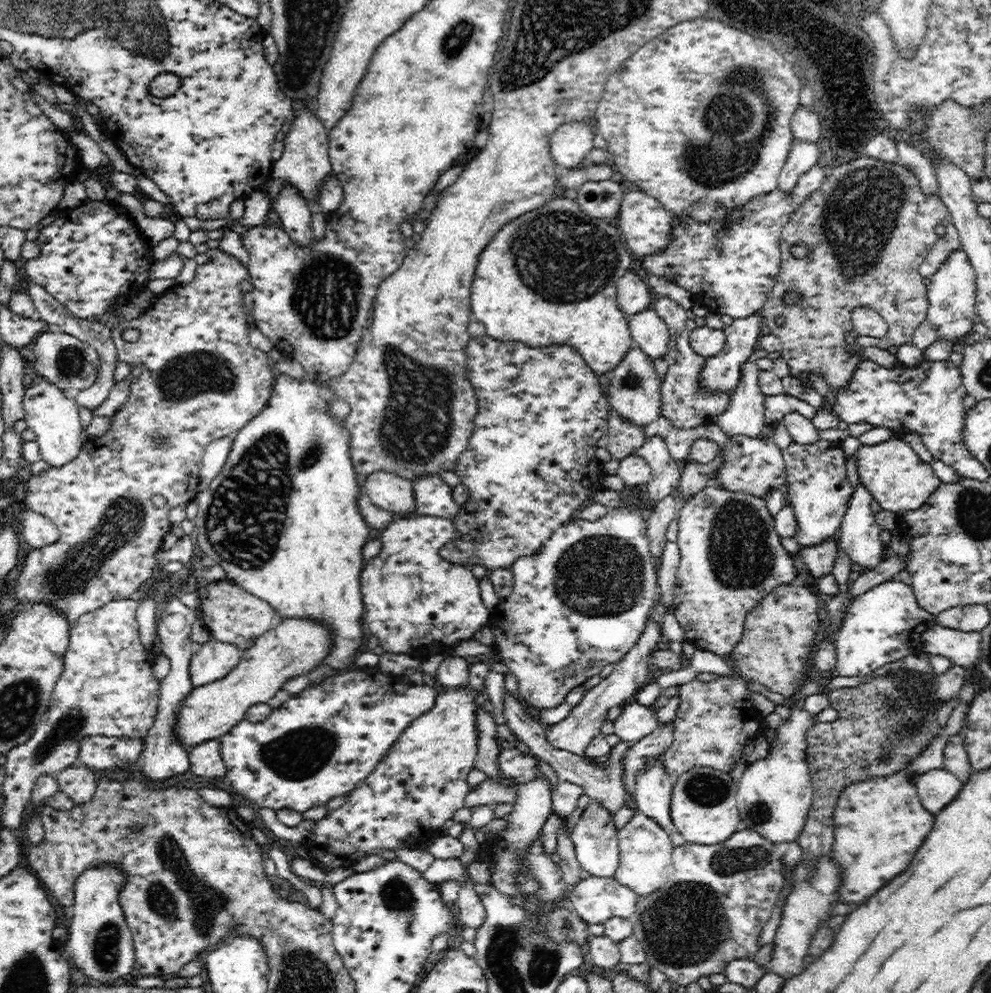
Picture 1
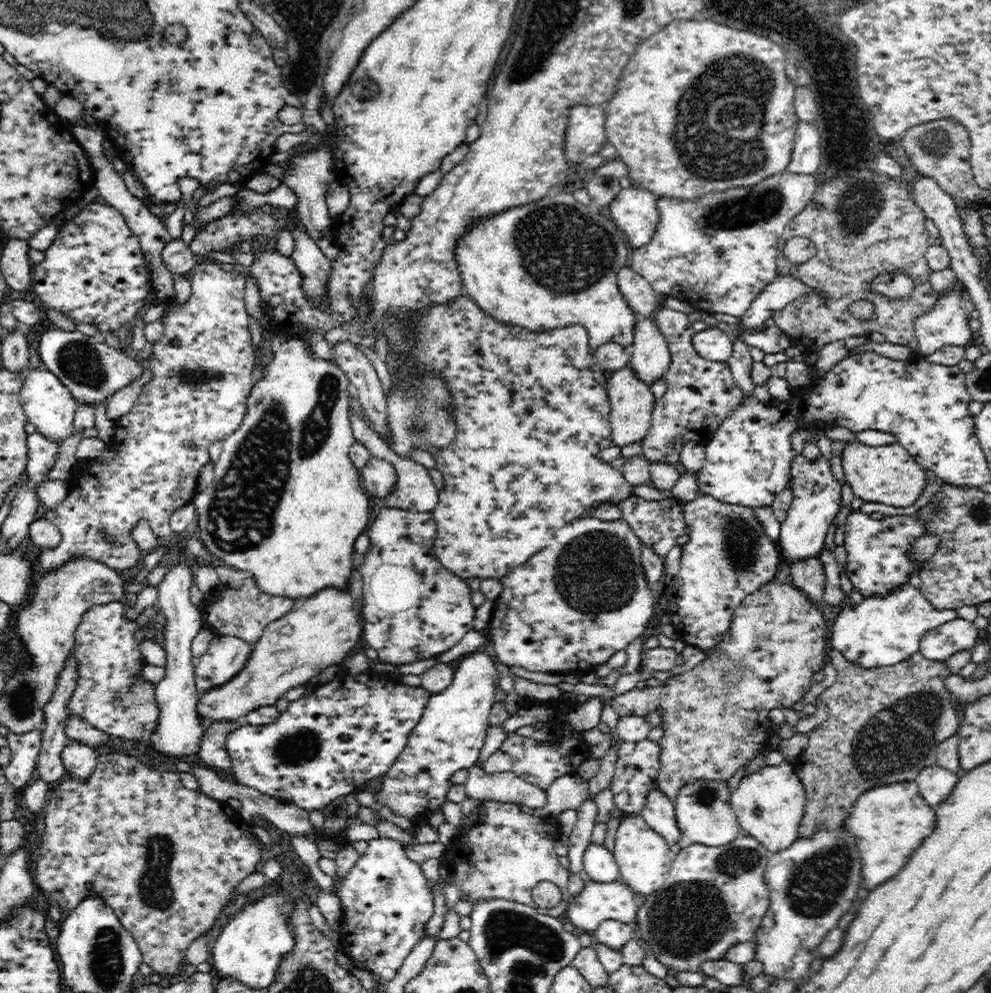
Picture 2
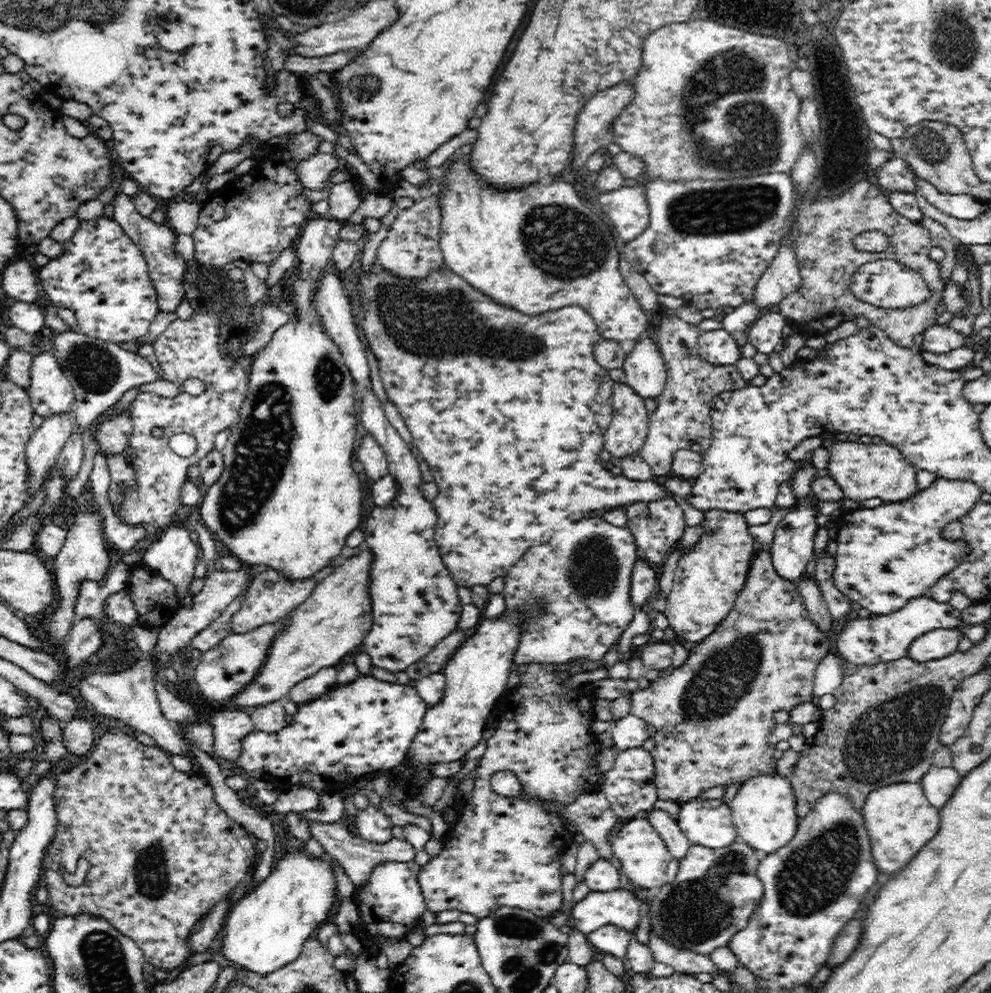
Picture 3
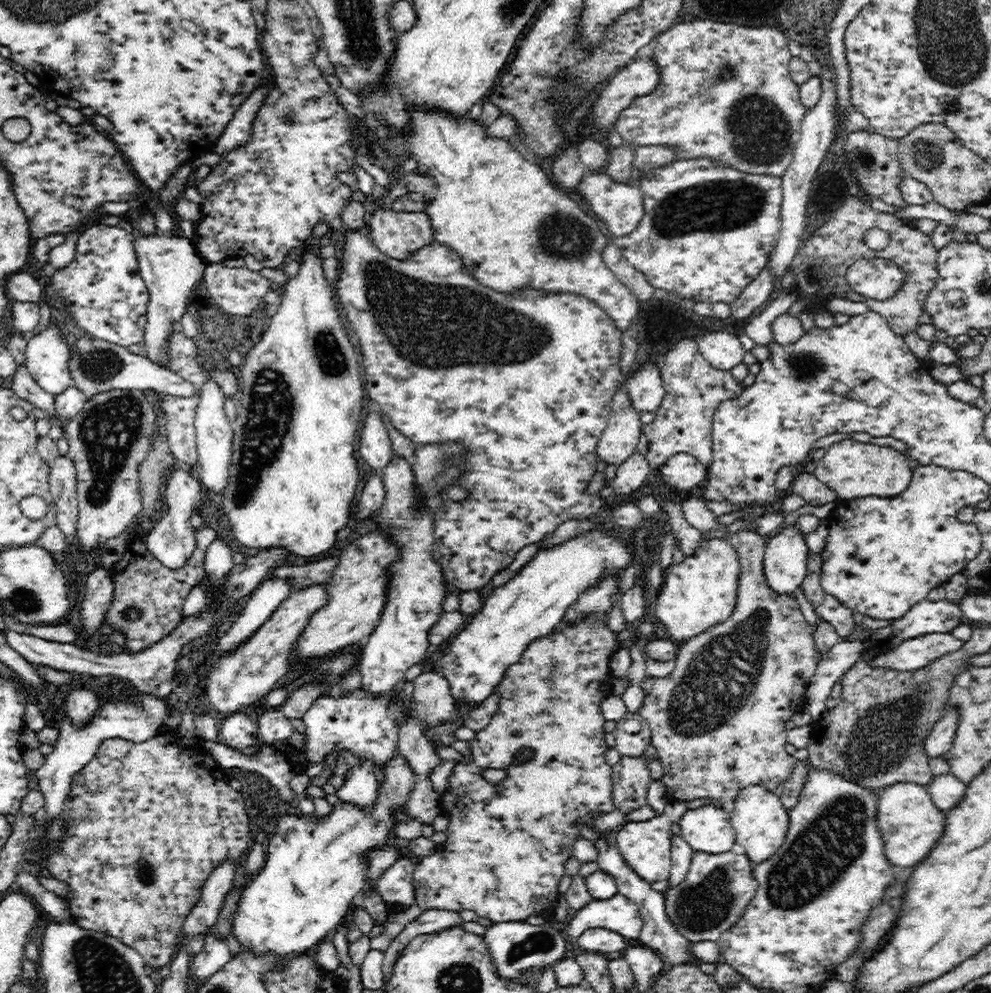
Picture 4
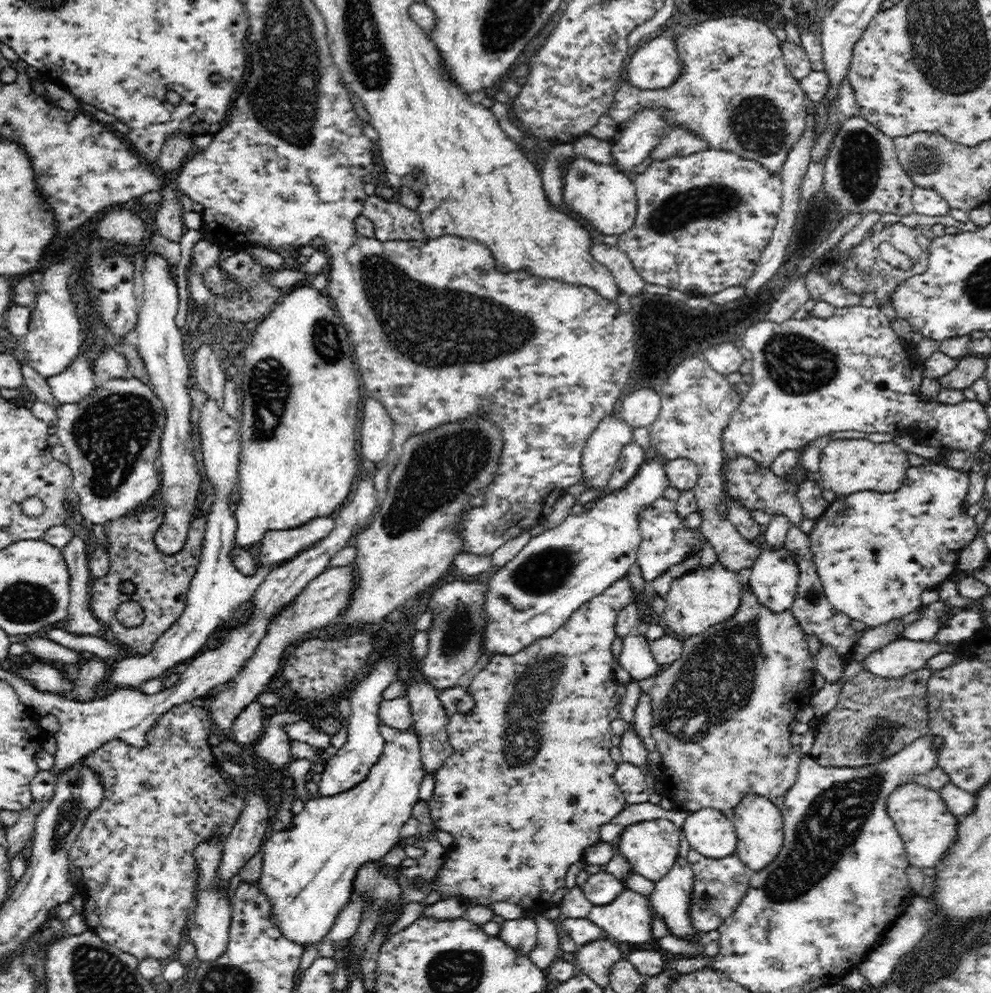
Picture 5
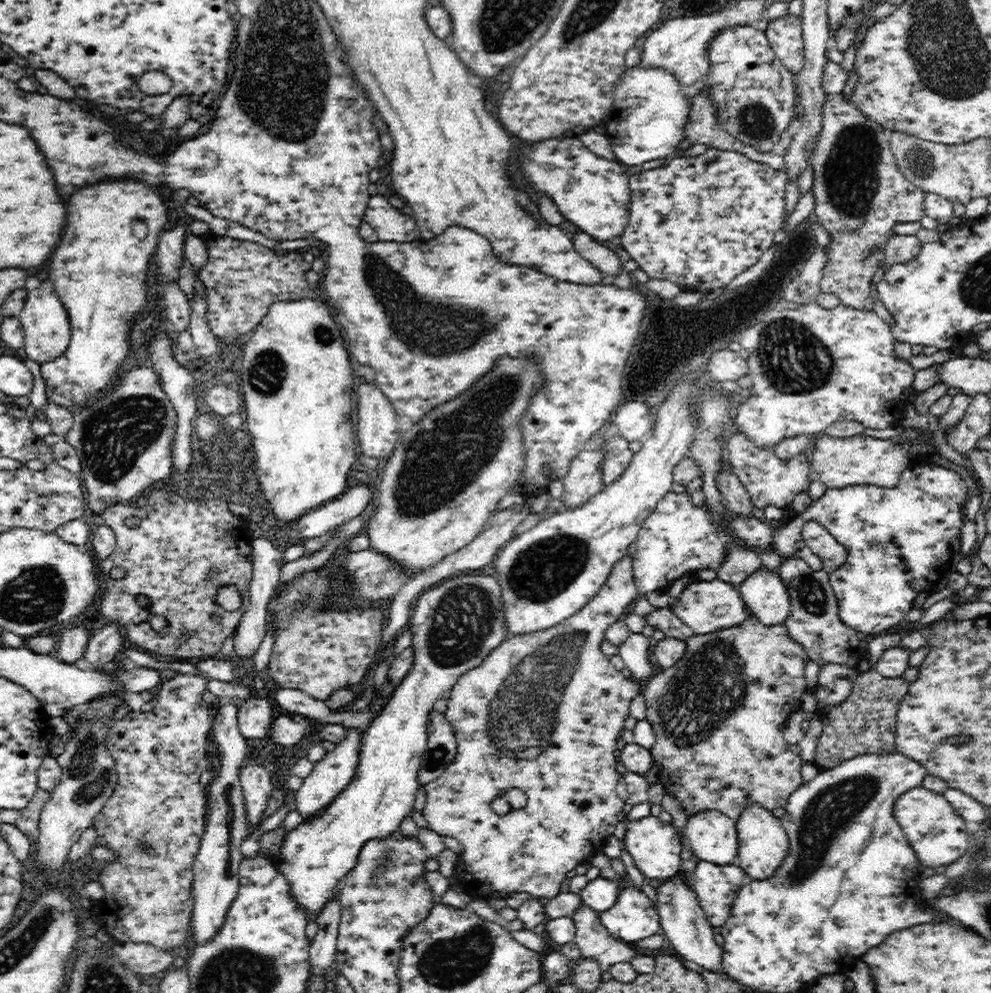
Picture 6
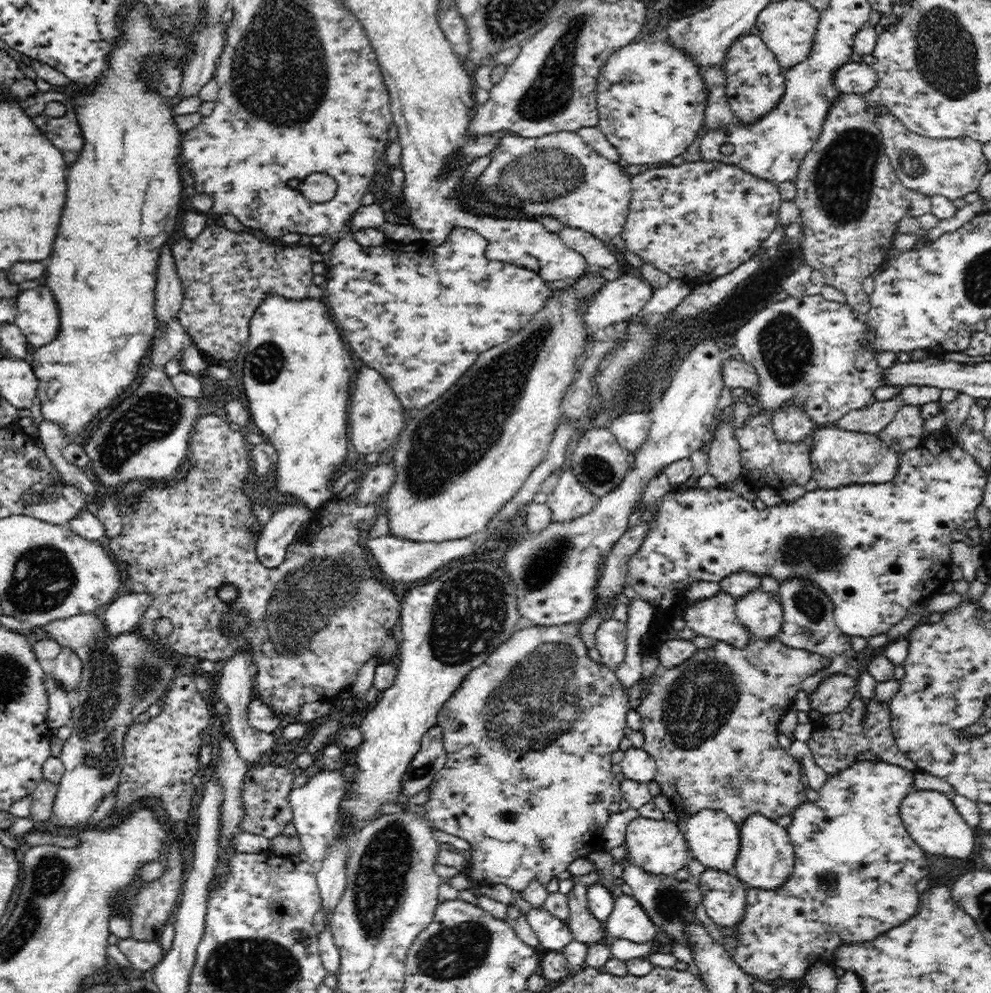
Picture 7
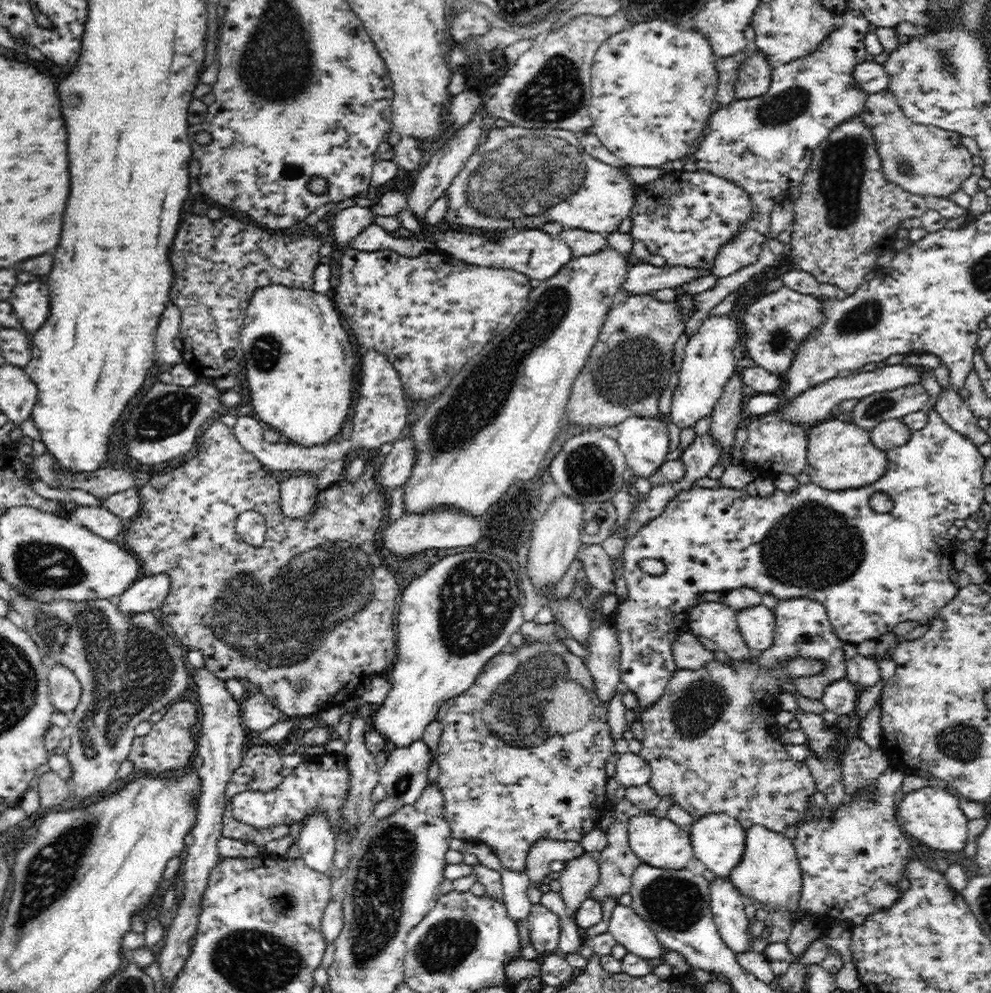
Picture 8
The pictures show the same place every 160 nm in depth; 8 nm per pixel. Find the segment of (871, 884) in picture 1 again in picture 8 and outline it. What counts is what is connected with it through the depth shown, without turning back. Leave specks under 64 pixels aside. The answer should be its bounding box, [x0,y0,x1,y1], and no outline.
[897,787,968,852]

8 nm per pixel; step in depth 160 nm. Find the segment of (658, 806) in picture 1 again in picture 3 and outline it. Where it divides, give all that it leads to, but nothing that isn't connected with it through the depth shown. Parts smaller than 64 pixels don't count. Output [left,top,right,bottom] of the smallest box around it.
[647,809,690,861]

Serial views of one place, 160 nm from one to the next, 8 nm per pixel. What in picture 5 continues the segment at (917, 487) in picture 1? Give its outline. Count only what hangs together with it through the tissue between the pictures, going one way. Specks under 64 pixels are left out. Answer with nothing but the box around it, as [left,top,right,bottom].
[818,438,912,496]

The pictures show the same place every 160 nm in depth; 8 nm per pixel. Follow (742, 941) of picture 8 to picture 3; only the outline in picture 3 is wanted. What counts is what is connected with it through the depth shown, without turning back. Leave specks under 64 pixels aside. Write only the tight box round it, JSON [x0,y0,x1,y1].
[649,839,764,956]

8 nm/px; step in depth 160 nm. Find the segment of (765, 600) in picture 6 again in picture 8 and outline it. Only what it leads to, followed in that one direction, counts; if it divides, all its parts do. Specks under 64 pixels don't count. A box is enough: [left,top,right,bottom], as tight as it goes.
[737,607,776,653]

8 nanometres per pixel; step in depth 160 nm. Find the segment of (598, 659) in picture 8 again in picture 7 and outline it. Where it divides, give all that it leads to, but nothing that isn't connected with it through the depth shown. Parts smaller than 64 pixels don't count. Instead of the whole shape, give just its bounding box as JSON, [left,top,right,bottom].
[595,617,627,671]

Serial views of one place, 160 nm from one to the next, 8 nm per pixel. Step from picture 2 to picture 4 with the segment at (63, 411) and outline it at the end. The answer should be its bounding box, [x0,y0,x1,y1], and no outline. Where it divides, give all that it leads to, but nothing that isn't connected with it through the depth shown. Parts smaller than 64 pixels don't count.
[25,324,73,397]

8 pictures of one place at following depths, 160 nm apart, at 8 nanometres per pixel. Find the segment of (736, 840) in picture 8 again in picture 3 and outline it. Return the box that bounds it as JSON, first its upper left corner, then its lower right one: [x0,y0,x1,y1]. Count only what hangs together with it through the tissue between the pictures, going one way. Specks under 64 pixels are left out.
[677,797,738,849]

